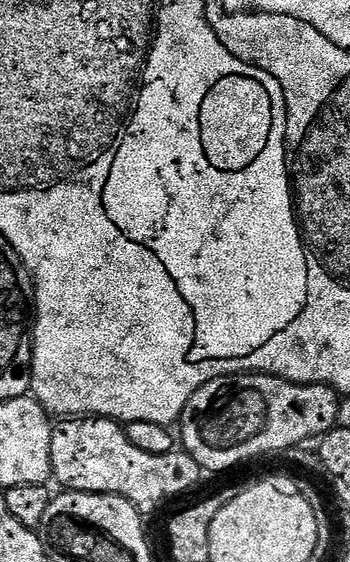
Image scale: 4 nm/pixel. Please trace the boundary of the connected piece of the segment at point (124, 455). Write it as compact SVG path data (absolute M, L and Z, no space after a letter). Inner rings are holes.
M103 416L61 419L52 430L50 462L55 483L60 483L61 489L121 496L141 514L190 491L202 477L200 464L187 452L145 454L130 442L127 431L117 421L105 420Z

